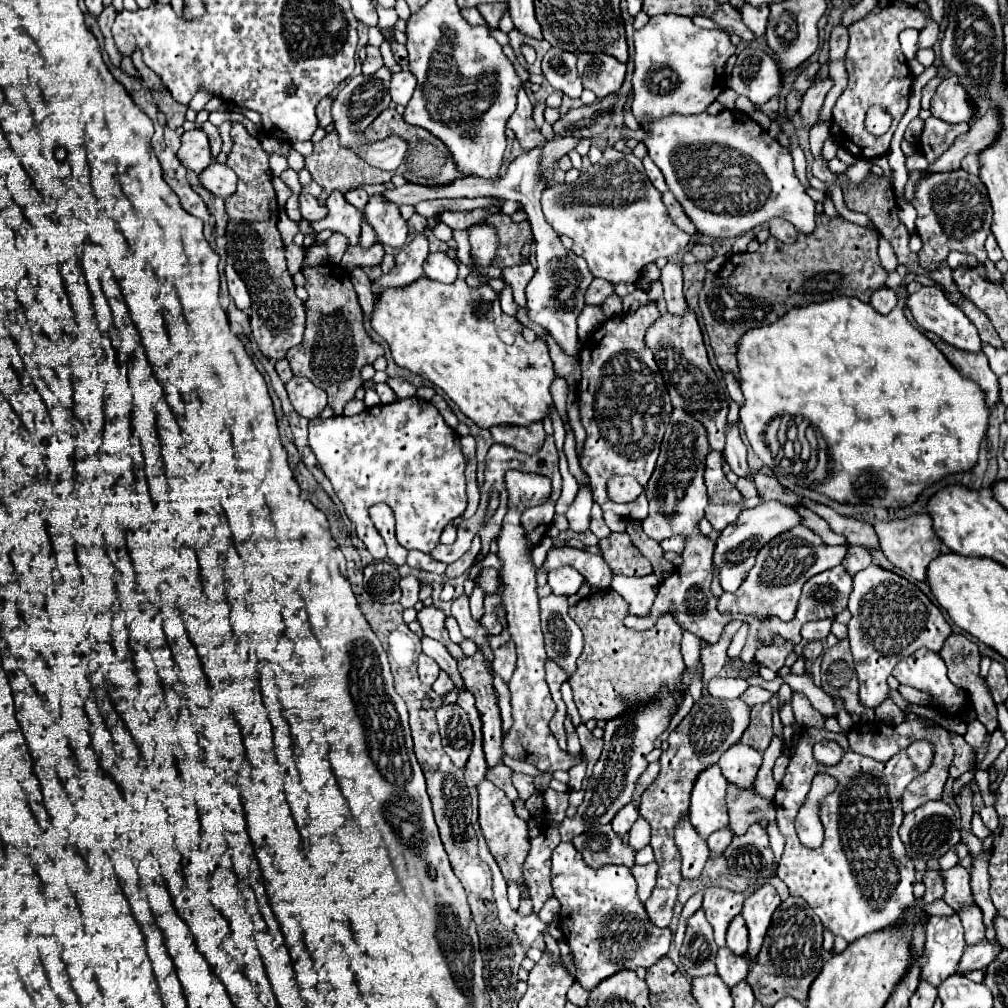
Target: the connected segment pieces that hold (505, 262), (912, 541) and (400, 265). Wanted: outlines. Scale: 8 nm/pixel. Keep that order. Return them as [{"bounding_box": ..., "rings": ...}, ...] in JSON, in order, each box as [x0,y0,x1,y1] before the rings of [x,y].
[{"bounding_box":[483,213,531,269],"rings":[[[503,213],[487,215],[483,223],[491,225],[499,235],[499,249],[497,249],[495,259],[491,261],[493,267],[501,269],[501,267],[511,267],[511,265],[521,265],[523,263],[521,251],[531,235],[531,225],[527,221],[515,223],[511,217]]]},{"bounding_box":[875,515,941,581],"rings":[[[913,515],[907,521],[877,523],[875,531],[879,535],[881,549],[893,567],[905,571],[909,577],[917,581],[927,581],[927,567],[941,553],[941,539],[937,537],[929,515]]]},{"bounding_box":[371,235,429,299],"rings":[[[417,235],[409,245],[405,245],[399,255],[395,257],[395,267],[391,273],[375,279],[371,283],[371,293],[377,299],[385,289],[393,287],[393,289],[401,289],[407,287],[411,283],[415,283],[417,279],[425,277],[423,273],[423,263],[429,255],[429,243],[423,235]]]}]

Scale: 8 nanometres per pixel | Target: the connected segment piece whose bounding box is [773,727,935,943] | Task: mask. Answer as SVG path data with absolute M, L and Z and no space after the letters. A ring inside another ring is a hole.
M807 727L801 733L795 755L791 757L773 801L777 813L775 821L787 839L777 875L793 897L803 897L809 903L827 931L845 937L849 943L863 935L899 925L915 901L915 867L905 855L905 847L897 833L903 819L901 795L909 781L931 767L935 751L929 741L915 741L907 749L913 749L913 759L907 753L897 753L893 759L879 763L849 751L845 735ZM823 739L837 741L845 749L845 755L833 767L825 767L813 757L813 745ZM817 773L833 775L839 785L819 803L825 841L819 849L807 849L799 843L793 823Z

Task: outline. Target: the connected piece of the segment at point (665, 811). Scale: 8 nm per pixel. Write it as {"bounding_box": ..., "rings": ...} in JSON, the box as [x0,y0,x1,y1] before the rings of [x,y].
{"bounding_box":[639,695,749,927],"rings":[[[705,695],[699,701],[695,701],[693,709],[669,735],[669,749],[661,755],[661,773],[641,797],[639,811],[651,825],[651,845],[655,849],[655,861],[659,863],[657,885],[651,897],[645,901],[647,915],[657,927],[669,927],[673,917],[677,887],[681,883],[681,855],[675,845],[675,827],[681,821],[681,817],[689,813],[689,797],[695,779],[701,771],[715,765],[729,747],[739,743],[743,731],[749,725],[749,711],[749,705],[741,699],[721,701],[711,695]]]}

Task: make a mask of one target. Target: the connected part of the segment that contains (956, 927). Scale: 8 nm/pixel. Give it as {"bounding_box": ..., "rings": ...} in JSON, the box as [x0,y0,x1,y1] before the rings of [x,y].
{"bounding_box":[919,915,965,985],"rings":[[[937,915],[929,917],[927,923],[927,941],[925,953],[919,961],[921,965],[921,979],[929,979],[929,983],[939,985],[943,979],[957,973],[965,939],[963,939],[963,925],[959,915]]]}

